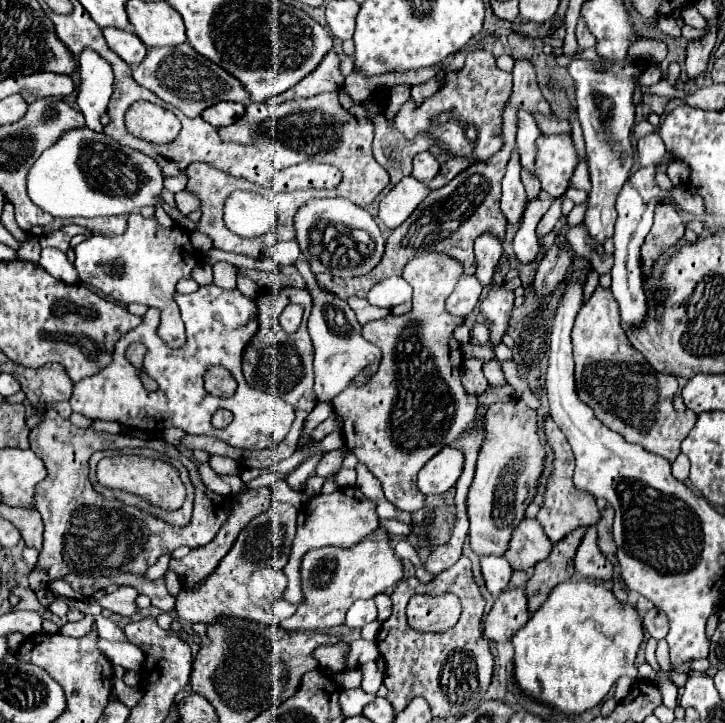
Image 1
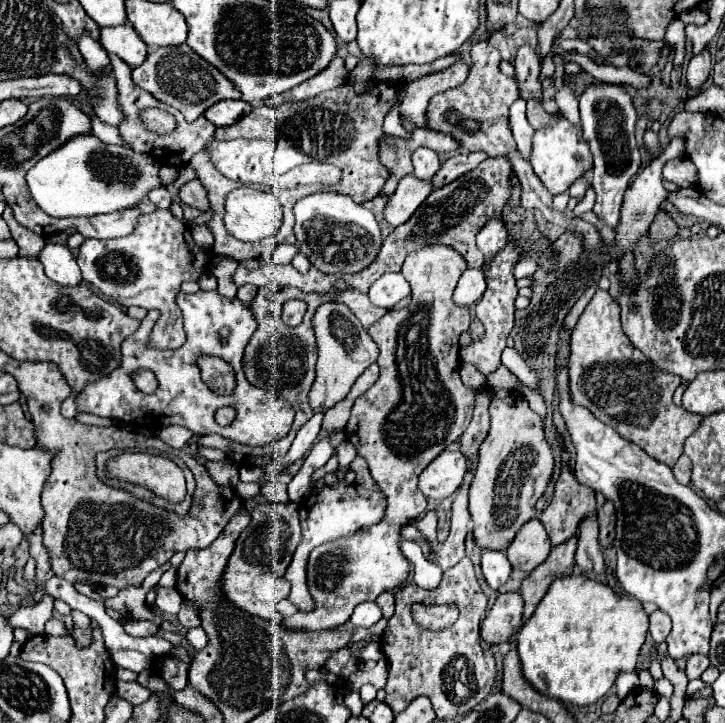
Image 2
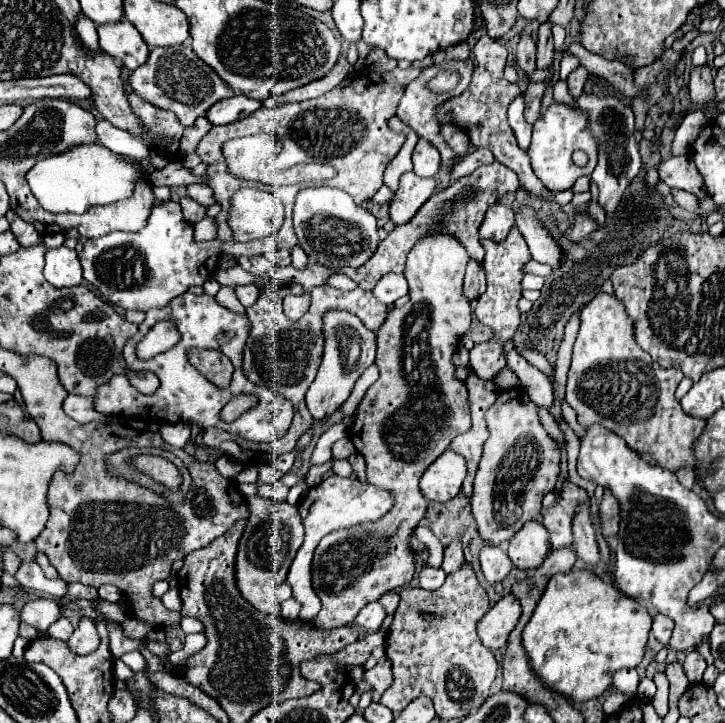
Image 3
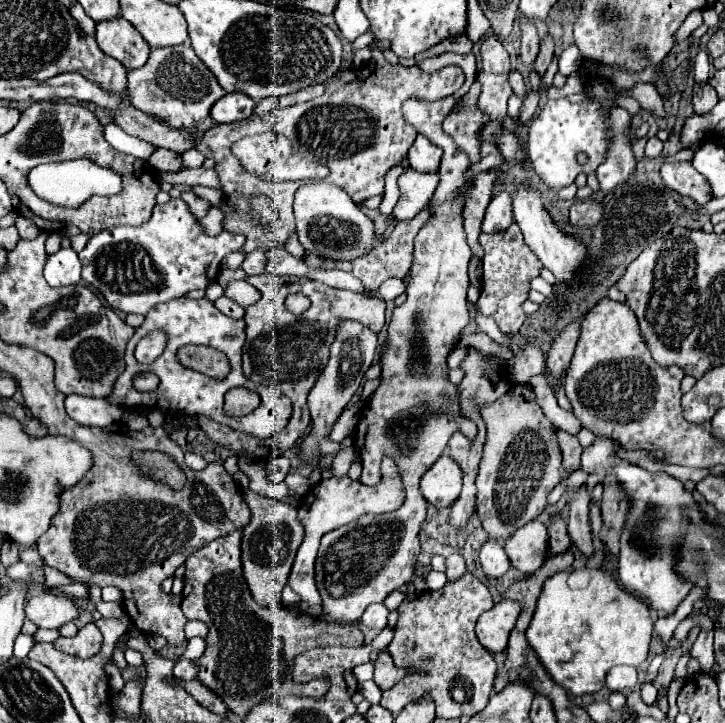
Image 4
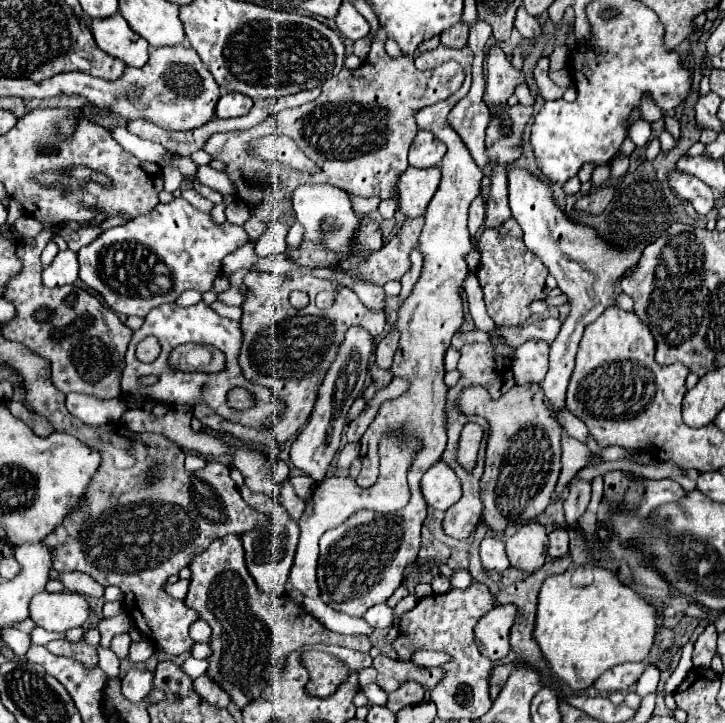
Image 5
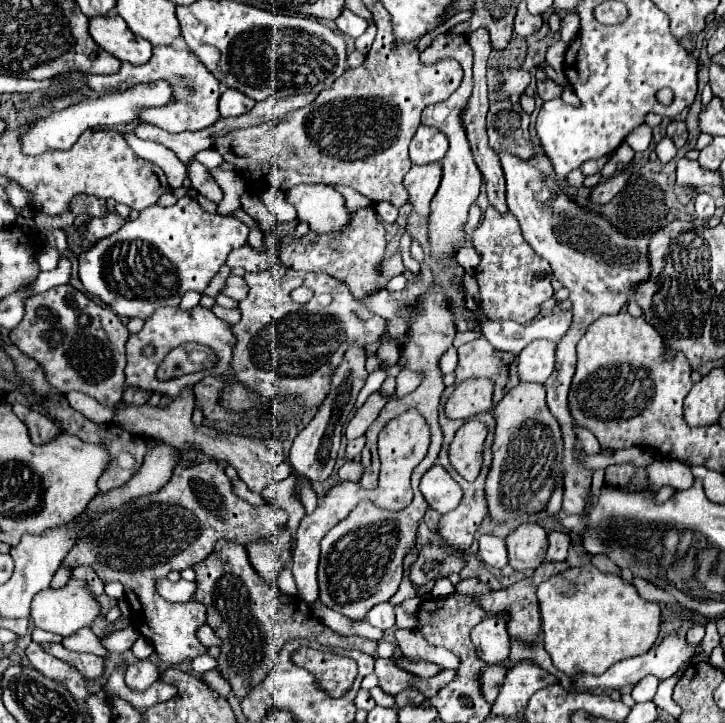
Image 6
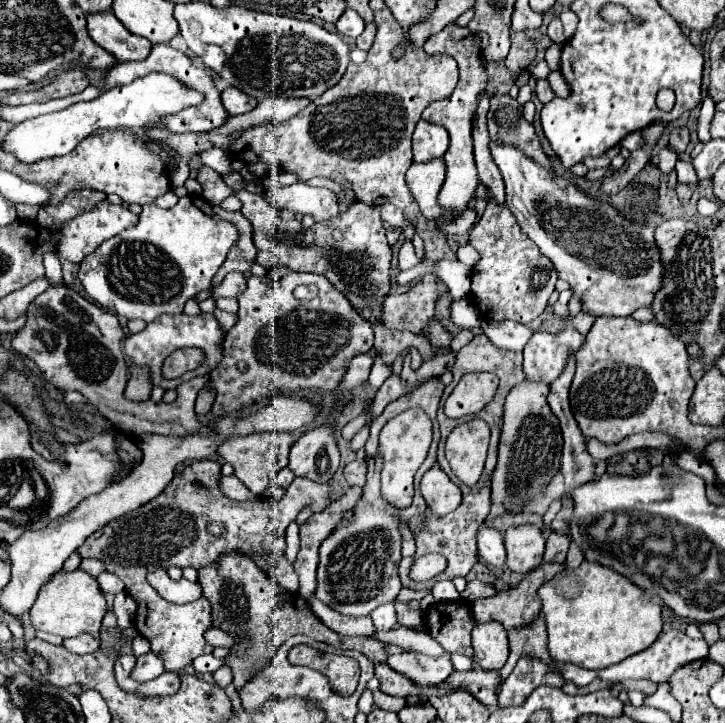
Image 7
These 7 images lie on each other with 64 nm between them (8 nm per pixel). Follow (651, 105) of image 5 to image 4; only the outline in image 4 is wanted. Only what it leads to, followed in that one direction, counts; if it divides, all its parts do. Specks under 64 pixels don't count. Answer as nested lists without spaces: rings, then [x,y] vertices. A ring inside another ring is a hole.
[[[638,83],[631,90],[624,91],[624,94],[636,99],[642,108],[649,110],[652,114],[660,118],[665,116],[662,98],[654,85]]]

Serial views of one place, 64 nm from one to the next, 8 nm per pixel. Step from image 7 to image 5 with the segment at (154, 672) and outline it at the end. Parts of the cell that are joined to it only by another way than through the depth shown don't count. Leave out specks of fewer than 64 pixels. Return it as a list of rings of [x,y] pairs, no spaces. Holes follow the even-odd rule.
[[[130,670],[122,678],[122,694],[128,698],[128,702],[144,700],[148,692],[152,690],[152,672],[150,670]]]

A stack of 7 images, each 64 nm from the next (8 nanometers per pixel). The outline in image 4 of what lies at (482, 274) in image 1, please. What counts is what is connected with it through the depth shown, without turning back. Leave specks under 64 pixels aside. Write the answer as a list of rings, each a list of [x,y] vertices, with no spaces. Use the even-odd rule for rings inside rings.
[[[498,190],[492,198],[492,202],[486,208],[486,216],[482,222],[482,232],[504,232],[504,228],[508,228],[508,224],[514,222],[514,214],[512,214],[512,198],[508,196],[508,192]]]

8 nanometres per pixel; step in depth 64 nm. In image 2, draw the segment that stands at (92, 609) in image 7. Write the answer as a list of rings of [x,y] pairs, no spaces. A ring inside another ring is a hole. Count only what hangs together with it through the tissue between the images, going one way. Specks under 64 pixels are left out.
[[[44,594],[36,606],[18,608],[8,618],[8,624],[12,624],[12,628],[24,628],[30,634],[42,634],[44,624],[52,618],[52,604],[54,604],[54,598],[50,594]]]

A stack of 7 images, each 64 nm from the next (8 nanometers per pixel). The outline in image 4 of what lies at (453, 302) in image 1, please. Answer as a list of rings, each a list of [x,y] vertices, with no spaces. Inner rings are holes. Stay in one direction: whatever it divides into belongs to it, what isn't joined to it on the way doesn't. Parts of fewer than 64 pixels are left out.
[[[472,258],[470,260],[468,278],[470,278],[470,284],[474,284],[476,288],[480,288],[480,258]]]

